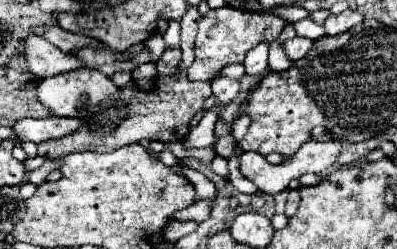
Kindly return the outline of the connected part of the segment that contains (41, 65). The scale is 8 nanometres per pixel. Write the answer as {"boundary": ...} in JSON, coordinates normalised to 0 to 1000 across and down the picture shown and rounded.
{"boundary":[[[71,137],[71,153],[60,153],[60,185],[65,185],[60,233],[71,249],[71,281],[91,297],[96,313],[141,305],[141,297],[191,281],[207,265],[196,233],[146,201],[136,177],[111,161],[106,145]]]}

